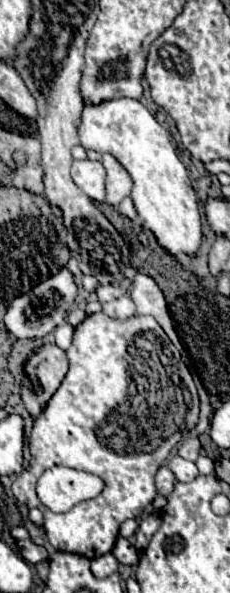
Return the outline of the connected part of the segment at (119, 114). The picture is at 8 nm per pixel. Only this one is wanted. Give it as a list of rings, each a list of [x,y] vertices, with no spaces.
[[[120,98],[120,100],[110,100],[102,102],[98,106],[84,106],[82,112],[82,124],[80,124],[80,144],[86,150],[96,150],[96,152],[108,152],[112,154],[130,174],[134,188],[132,188],[132,202],[134,208],[142,220],[142,226],[154,234],[158,244],[172,256],[186,254],[194,258],[196,250],[202,244],[202,226],[200,226],[200,212],[198,212],[198,202],[194,188],[190,184],[188,172],[184,164],[178,160],[176,150],[170,142],[170,132],[158,124],[158,120],[148,112],[146,106],[142,106],[138,100],[130,98]]]

